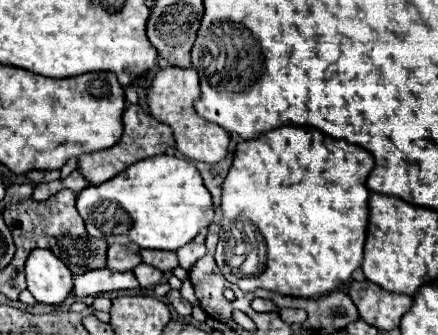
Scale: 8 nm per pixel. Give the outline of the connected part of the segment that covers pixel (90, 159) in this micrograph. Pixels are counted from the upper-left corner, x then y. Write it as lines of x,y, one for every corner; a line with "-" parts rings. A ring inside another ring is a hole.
128,106
124,112
124,136
120,138
120,142
112,148
80,156
78,158
78,170
82,172
82,176
90,184
102,184
138,160
170,152
172,146
174,146
174,136
172,136
172,128
168,124
158,122
154,116
146,114
140,106

